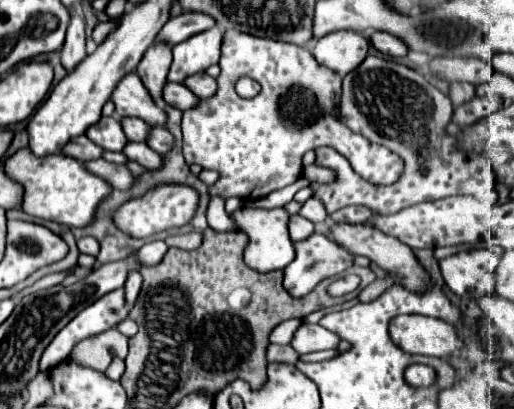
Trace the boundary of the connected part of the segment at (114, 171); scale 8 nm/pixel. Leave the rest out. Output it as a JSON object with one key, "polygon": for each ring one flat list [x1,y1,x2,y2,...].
{"polygon":[[98,158,98,160,86,162,84,166,86,166,88,172,92,172,92,174,100,176,102,180,106,180,112,188,128,190,128,188,132,186,132,182,134,182,134,176,132,176,132,174,128,172,128,168,122,166,122,164,110,164,110,162]]}

